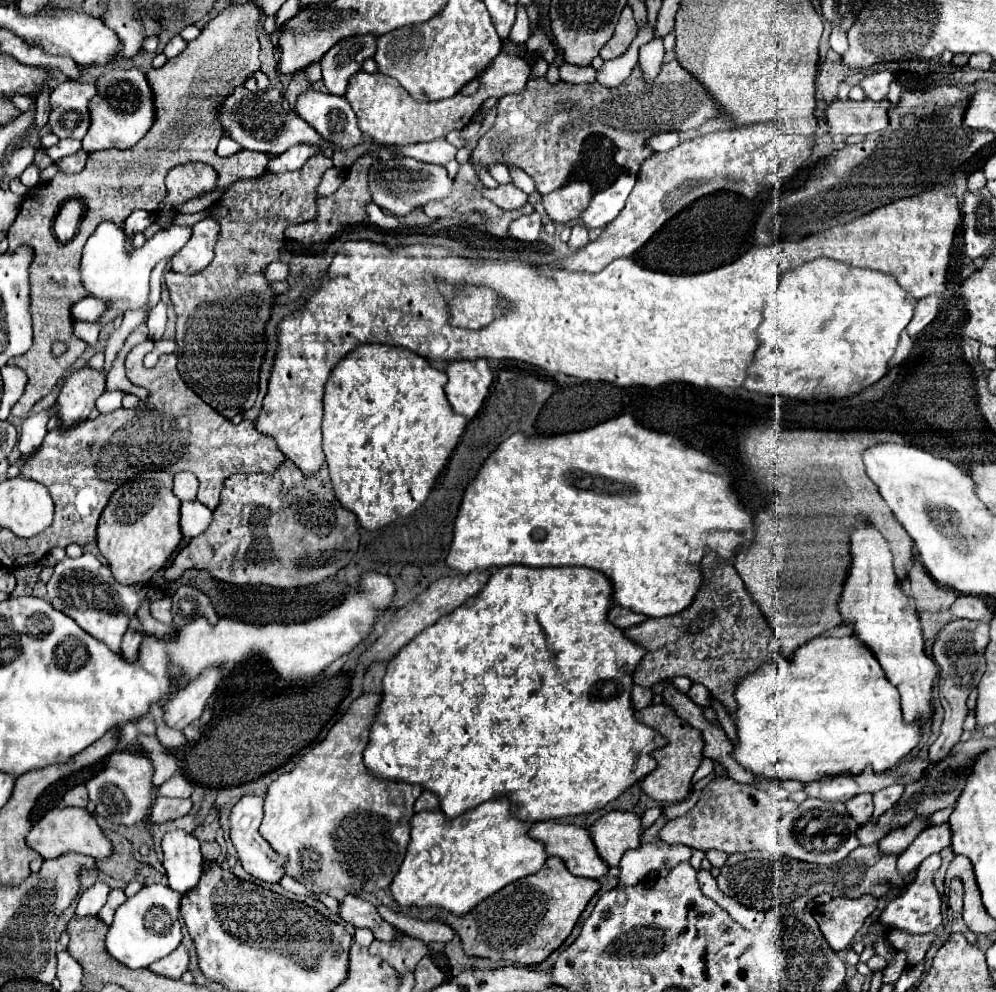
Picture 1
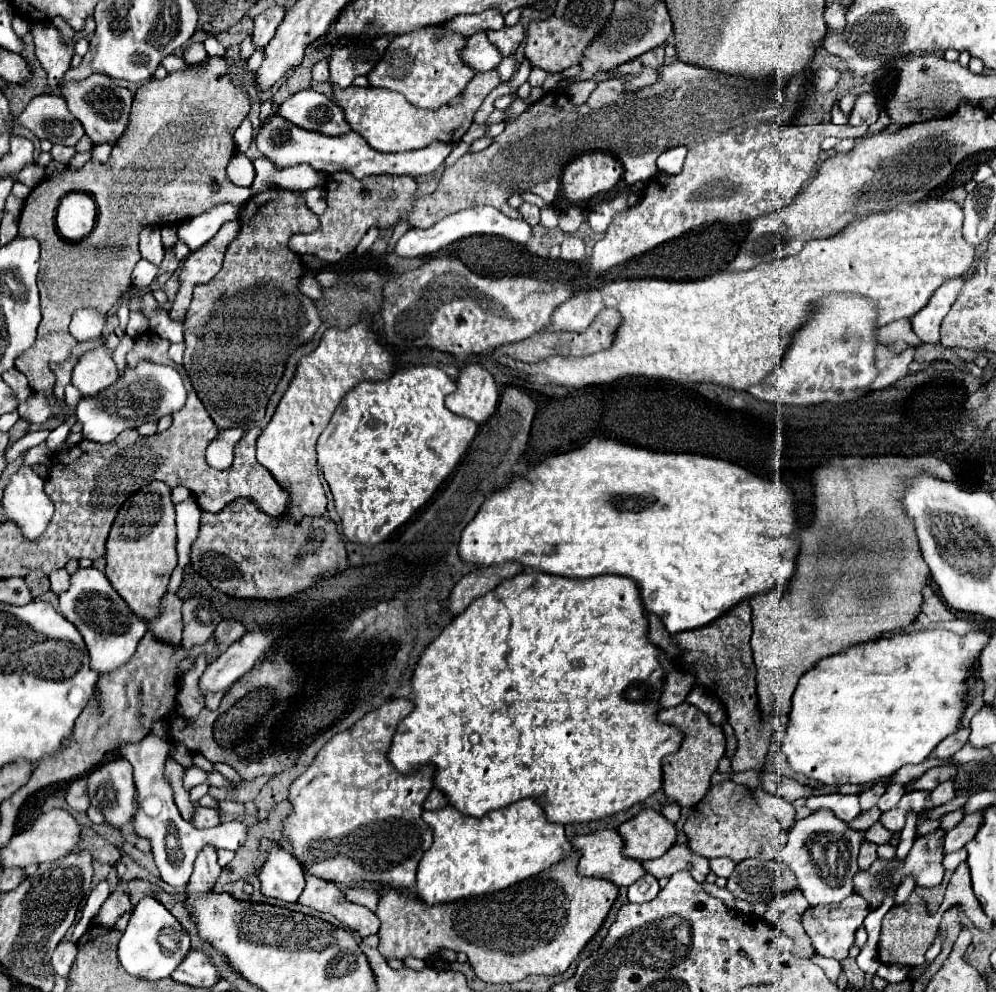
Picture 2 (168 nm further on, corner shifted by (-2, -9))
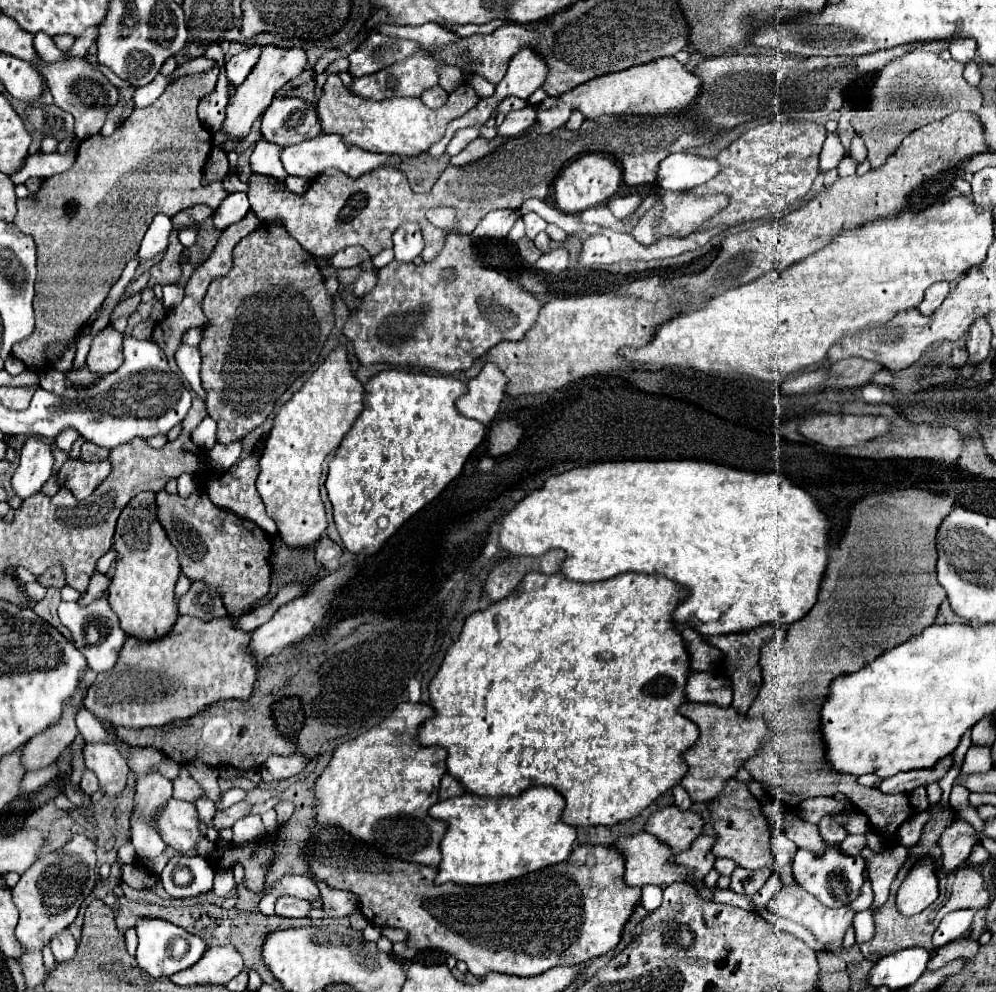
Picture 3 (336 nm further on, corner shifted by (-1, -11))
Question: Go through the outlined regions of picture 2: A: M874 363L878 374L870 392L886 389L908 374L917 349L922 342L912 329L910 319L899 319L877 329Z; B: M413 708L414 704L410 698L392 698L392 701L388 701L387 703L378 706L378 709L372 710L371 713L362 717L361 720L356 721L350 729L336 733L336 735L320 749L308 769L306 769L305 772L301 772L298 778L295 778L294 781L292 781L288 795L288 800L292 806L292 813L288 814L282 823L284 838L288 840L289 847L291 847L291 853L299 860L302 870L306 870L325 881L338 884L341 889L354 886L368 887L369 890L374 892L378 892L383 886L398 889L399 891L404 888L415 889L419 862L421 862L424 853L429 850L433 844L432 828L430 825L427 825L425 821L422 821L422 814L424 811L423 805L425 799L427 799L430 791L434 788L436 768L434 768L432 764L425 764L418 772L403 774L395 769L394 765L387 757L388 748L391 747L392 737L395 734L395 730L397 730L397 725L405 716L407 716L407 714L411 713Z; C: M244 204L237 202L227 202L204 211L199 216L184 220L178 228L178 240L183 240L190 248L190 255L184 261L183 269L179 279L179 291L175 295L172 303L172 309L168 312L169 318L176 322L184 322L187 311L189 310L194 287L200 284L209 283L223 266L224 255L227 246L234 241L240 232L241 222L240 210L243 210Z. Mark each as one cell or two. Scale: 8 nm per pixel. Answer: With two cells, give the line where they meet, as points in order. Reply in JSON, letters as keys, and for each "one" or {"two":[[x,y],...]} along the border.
{"A":{"two":[[878,344],[884,344],[895,354],[908,347],[916,349]]},"B":"one","C":{"two":[[237,220],[226,222],[210,239],[190,252]]}}

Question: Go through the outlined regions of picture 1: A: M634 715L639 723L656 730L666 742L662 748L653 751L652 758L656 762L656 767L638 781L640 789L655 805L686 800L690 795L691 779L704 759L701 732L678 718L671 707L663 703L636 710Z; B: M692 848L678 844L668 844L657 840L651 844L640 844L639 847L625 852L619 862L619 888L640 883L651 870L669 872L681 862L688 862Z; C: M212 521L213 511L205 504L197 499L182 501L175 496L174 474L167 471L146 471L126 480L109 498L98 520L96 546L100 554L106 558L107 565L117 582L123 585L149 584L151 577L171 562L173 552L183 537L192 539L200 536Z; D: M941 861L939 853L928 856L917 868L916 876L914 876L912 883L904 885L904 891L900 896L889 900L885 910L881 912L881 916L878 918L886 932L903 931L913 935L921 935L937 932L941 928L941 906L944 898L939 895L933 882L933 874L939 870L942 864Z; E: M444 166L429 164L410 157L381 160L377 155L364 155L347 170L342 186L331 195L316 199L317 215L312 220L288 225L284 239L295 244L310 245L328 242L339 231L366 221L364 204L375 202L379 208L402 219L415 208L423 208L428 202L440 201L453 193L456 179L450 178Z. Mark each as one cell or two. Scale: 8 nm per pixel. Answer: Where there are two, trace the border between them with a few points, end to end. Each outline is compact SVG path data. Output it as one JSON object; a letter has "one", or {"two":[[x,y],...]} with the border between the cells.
{"A":"one","B":"one","C":{"two":[[182,501],[179,507],[179,529],[184,536]]},"D":"one","E":{"two":[[378,159],[369,167],[366,176],[367,187],[372,200]]}}

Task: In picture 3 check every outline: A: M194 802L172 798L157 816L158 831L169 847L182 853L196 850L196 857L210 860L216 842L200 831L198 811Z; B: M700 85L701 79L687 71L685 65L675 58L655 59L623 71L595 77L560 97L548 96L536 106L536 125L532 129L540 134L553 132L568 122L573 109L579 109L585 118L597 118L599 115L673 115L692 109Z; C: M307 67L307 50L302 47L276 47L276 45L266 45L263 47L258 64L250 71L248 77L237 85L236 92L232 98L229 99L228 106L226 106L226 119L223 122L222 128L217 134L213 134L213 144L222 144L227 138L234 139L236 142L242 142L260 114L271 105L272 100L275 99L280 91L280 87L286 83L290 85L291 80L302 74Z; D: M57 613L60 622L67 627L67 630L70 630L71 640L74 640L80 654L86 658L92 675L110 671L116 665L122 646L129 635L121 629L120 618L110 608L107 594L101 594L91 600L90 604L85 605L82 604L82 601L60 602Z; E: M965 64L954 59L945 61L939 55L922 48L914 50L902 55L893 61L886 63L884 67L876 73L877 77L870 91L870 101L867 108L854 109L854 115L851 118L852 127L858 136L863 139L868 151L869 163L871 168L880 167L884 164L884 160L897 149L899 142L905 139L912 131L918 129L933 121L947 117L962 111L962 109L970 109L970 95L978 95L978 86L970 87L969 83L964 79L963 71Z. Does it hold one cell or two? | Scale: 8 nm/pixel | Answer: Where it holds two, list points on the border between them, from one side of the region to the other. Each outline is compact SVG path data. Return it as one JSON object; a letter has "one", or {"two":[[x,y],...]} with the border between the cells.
{"A":"one","B":"one","C":"one","D":"one","E":"one"}

